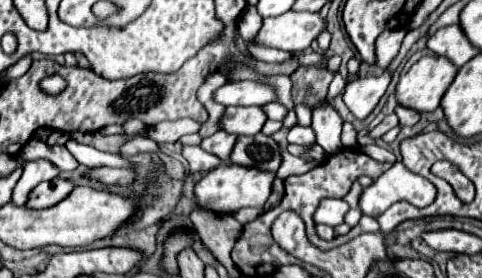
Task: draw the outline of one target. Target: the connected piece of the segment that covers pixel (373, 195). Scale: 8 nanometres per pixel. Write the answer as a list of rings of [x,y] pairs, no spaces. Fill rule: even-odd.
[[[396,161],[384,175],[362,191],[358,205],[364,215],[378,217],[392,203],[402,199],[416,207],[426,207],[434,201],[436,193],[436,187],[428,179],[408,171],[404,163]]]

